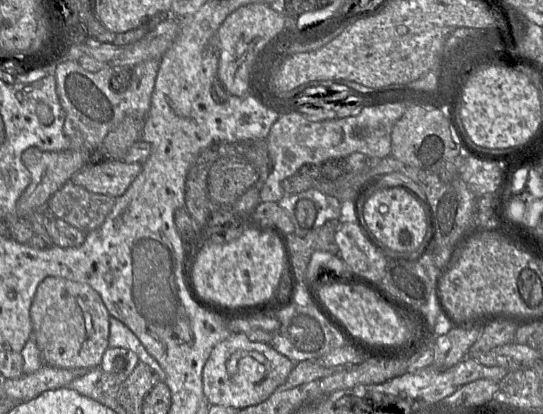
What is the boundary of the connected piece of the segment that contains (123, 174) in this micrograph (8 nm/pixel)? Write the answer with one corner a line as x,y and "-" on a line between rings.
101,160
89,163
78,170
71,178
72,182
87,190
113,198
123,195
142,169
142,164
125,160

